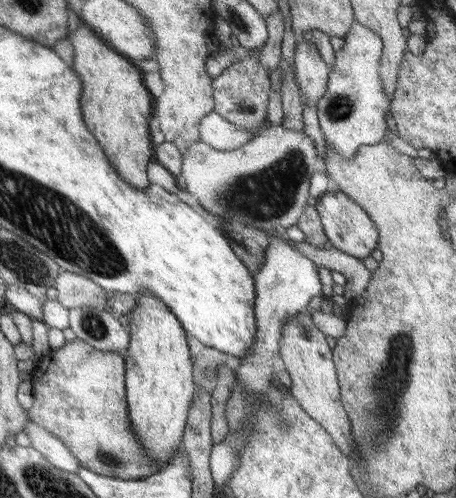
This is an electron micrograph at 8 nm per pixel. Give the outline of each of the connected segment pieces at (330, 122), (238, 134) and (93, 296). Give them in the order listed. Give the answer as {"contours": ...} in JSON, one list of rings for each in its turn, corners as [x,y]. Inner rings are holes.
{"contours":[[[[355,21],[343,36],[341,50],[335,51],[333,65],[329,69],[328,86],[323,97],[315,104],[325,140],[344,160],[352,160],[362,145],[381,143],[389,132],[386,116],[390,111],[391,100],[380,73],[383,50],[384,41],[381,36]]],[[[216,111],[205,114],[200,122],[200,140],[219,151],[232,151],[246,144],[251,134],[224,120]]],[[[62,270],[57,276],[55,288],[58,290],[57,301],[67,309],[86,306],[112,312],[109,303],[113,295],[89,277]]]]}

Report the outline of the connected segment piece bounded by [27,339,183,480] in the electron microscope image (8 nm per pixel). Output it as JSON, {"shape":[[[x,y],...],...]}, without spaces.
{"shape":[[[73,339],[62,347],[51,349],[40,359],[40,369],[32,372],[32,396],[34,403],[27,411],[29,420],[58,437],[78,459],[79,466],[90,469],[102,476],[122,480],[140,480],[156,474],[162,467],[173,463],[183,448],[179,448],[167,462],[153,462],[137,441],[130,419],[126,401],[125,358],[118,352],[98,350],[86,341]]]}

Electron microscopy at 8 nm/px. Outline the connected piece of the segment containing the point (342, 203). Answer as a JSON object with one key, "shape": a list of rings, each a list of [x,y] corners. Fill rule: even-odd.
{"shape":[[[333,187],[317,198],[316,209],[321,215],[321,223],[325,227],[330,246],[358,259],[366,258],[373,250],[377,250],[380,243],[377,224],[369,213],[346,193]]]}

